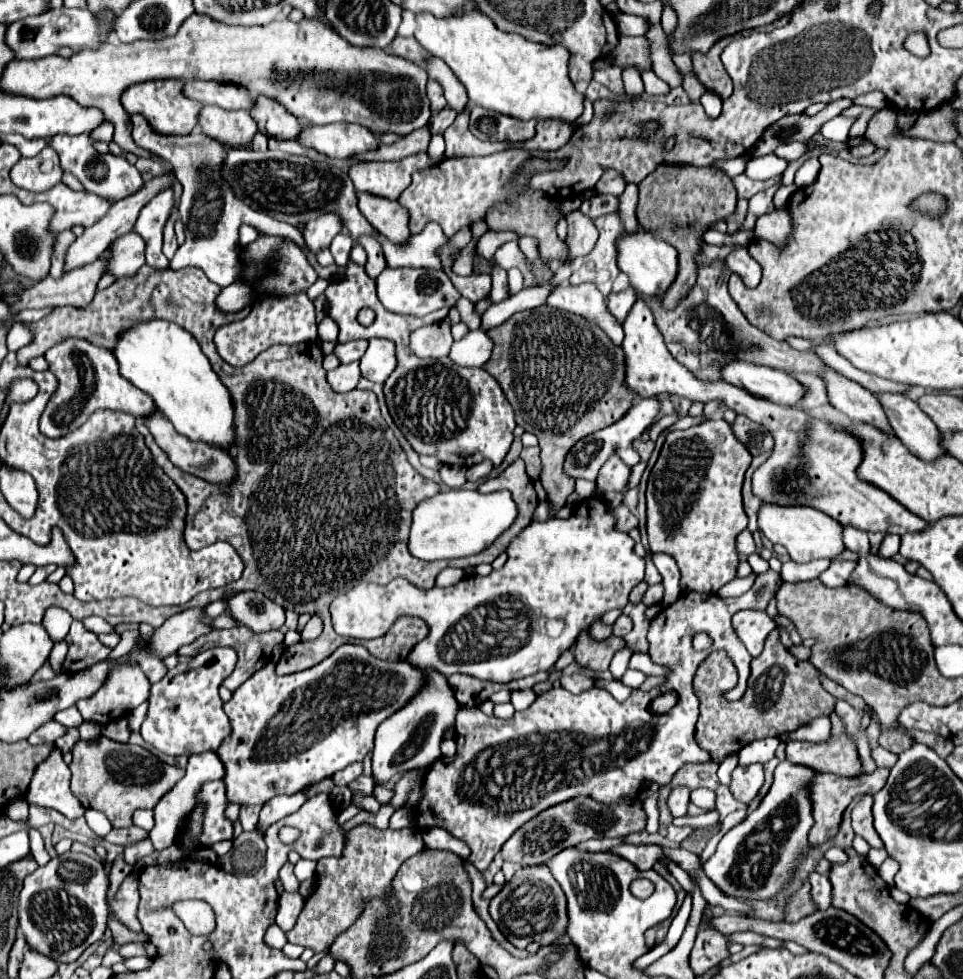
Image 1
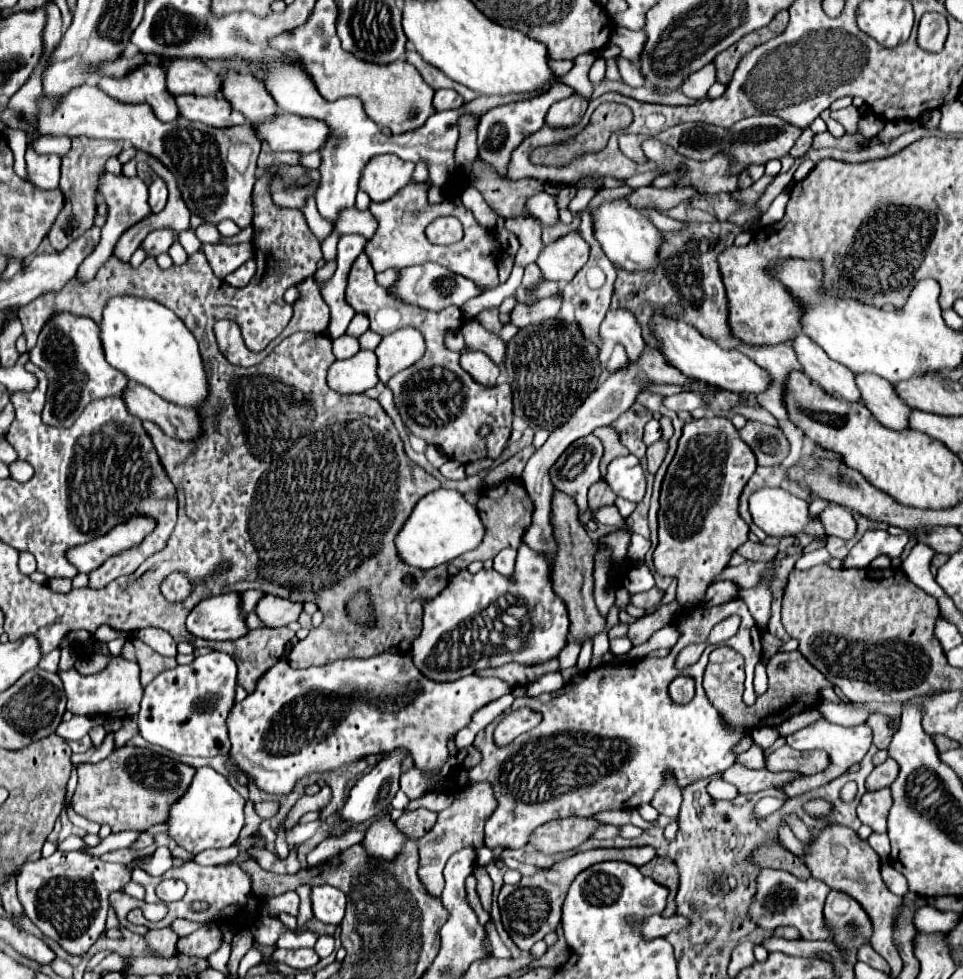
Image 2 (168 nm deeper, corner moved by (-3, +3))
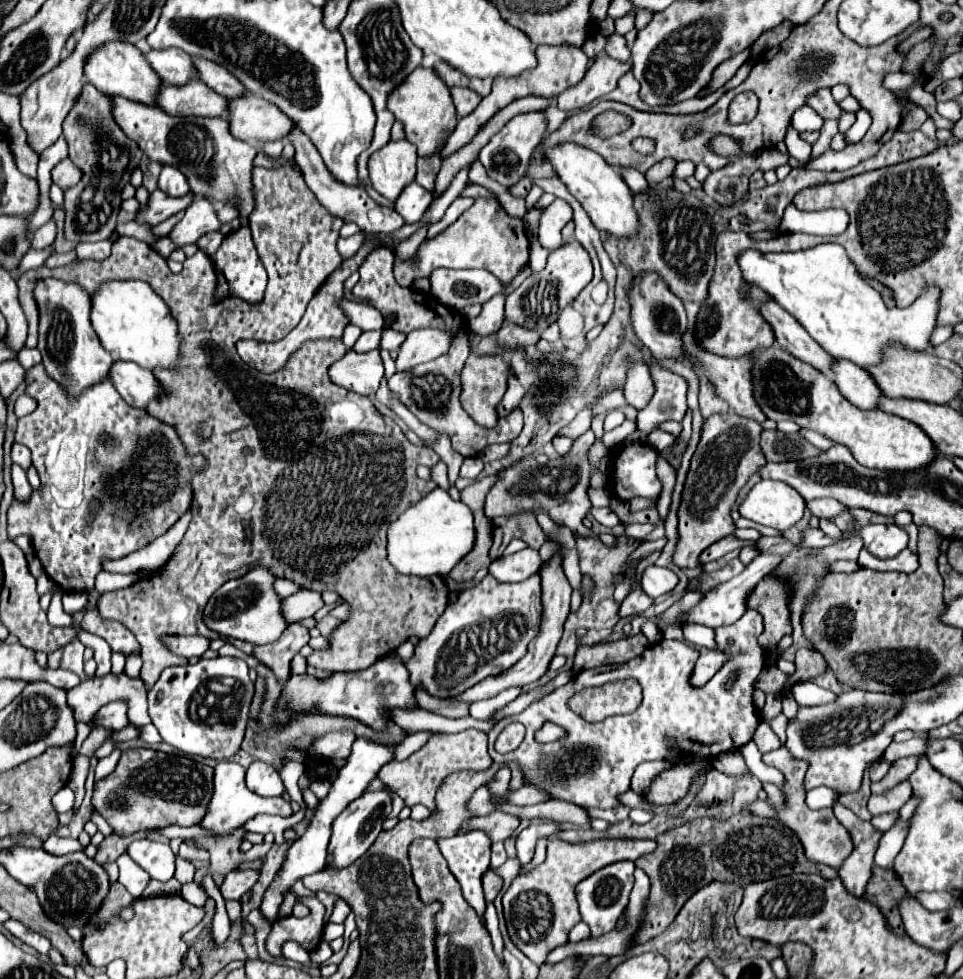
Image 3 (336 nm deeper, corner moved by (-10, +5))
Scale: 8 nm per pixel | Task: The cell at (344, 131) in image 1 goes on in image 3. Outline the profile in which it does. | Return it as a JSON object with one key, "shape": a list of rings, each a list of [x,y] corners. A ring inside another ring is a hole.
{"shape":[[[242,94],[228,100],[228,124],[230,132],[244,142],[278,140],[294,128],[288,116],[284,116],[272,102],[254,94]]]}

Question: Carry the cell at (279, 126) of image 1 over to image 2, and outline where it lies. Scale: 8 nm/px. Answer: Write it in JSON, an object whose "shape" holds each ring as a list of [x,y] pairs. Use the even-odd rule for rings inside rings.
{"shape":[[[227,72],[223,80],[223,96],[233,104],[235,110],[243,112],[247,122],[255,126],[263,124],[279,110],[275,98],[255,76]]]}

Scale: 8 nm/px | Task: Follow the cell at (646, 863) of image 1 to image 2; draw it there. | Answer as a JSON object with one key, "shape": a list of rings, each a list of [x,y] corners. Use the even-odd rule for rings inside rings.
{"shape":[[[641,846],[641,848],[598,848],[577,853],[567,859],[555,863],[546,868],[543,872],[535,876],[523,876],[517,886],[503,886],[499,892],[499,908],[501,908],[501,918],[503,926],[509,932],[511,940],[521,948],[521,950],[531,950],[537,940],[543,940],[547,932],[555,930],[555,924],[561,920],[561,906],[565,900],[565,892],[569,884],[575,879],[579,872],[589,868],[591,864],[605,862],[605,860],[623,860],[635,866],[643,866],[649,860],[655,858],[655,848],[653,846]]]}

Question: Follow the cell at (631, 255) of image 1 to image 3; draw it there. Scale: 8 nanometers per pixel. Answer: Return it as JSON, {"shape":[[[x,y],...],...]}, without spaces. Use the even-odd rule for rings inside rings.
{"shape":[[[564,142],[544,150],[544,156],[550,160],[556,176],[564,182],[568,192],[582,204],[582,208],[592,218],[598,230],[606,230],[616,236],[632,236],[638,230],[636,210],[632,206],[632,192],[622,180],[620,172],[612,168],[600,154],[578,146],[574,142]]]}

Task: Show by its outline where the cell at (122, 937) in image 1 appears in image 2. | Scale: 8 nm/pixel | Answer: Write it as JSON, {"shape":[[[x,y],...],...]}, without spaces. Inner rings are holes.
{"shape":[[[173,920],[171,922],[171,928],[173,928],[173,932],[177,932],[177,936],[187,936],[201,926],[203,924],[195,924],[195,922],[189,922],[189,920]]]}

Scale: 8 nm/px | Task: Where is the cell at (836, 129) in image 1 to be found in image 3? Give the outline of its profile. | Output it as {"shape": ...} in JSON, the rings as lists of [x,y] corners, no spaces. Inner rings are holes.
{"shape":[[[802,106],[796,110],[796,114],[792,114],[792,126],[798,132],[806,132],[806,130],[820,130],[822,126],[822,118],[810,108],[810,106]]]}

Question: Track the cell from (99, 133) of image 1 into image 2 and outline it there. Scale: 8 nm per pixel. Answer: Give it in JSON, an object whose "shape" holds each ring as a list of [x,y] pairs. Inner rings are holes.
{"shape":[[[77,138],[73,140],[71,152],[63,158],[61,166],[61,184],[59,188],[65,192],[65,208],[57,216],[51,232],[49,242],[55,250],[63,250],[71,240],[81,236],[85,230],[93,226],[95,218],[95,192],[97,192],[97,174],[101,174],[101,168],[105,166],[105,160],[109,156],[119,156],[123,150],[123,142],[119,140],[93,140],[93,138]]]}

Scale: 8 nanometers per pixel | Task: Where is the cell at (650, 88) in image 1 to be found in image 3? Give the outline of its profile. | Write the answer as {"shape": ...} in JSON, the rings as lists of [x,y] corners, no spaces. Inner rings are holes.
{"shape":[[[610,34],[606,38],[606,54],[616,60],[630,60],[630,48],[626,46],[626,38],[618,34]]]}

